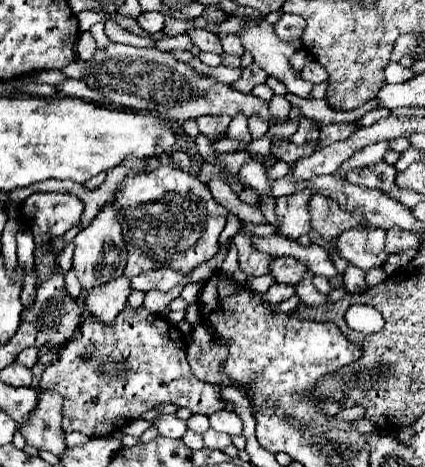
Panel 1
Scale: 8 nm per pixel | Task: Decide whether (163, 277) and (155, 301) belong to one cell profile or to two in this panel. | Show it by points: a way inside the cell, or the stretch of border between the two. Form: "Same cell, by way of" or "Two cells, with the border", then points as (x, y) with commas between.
Two cells, with the border (146, 293), (153, 289), (166, 293), (170, 290), (173, 290), (179, 283), (184, 282)

